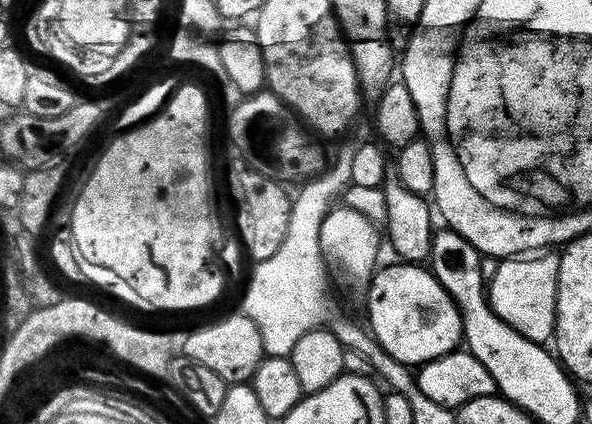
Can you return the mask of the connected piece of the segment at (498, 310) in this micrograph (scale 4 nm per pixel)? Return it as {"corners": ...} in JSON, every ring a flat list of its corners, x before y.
{"corners":[[540,253,535,257,509,257,499,260,495,266,496,272,493,275,491,272,486,283,488,306,502,322,510,325,522,337,541,345,547,344,556,329,559,254]]}

